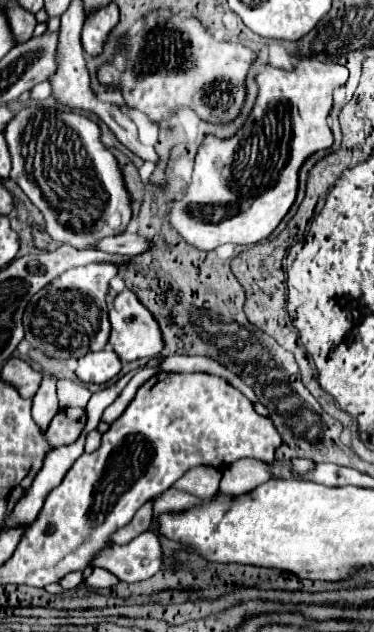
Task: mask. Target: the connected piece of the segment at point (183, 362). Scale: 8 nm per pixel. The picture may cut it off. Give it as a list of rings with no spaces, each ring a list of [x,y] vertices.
[[[173,355],[173,357],[165,357],[165,361],[159,365],[161,371],[175,371],[175,373],[195,373],[195,371],[203,371],[203,373],[213,373],[219,375],[223,379],[227,379],[233,387],[237,387],[241,393],[249,395],[252,403],[259,402],[258,397],[251,387],[237,375],[233,375],[225,365],[217,363],[215,359],[209,357],[201,357],[201,355]]]

